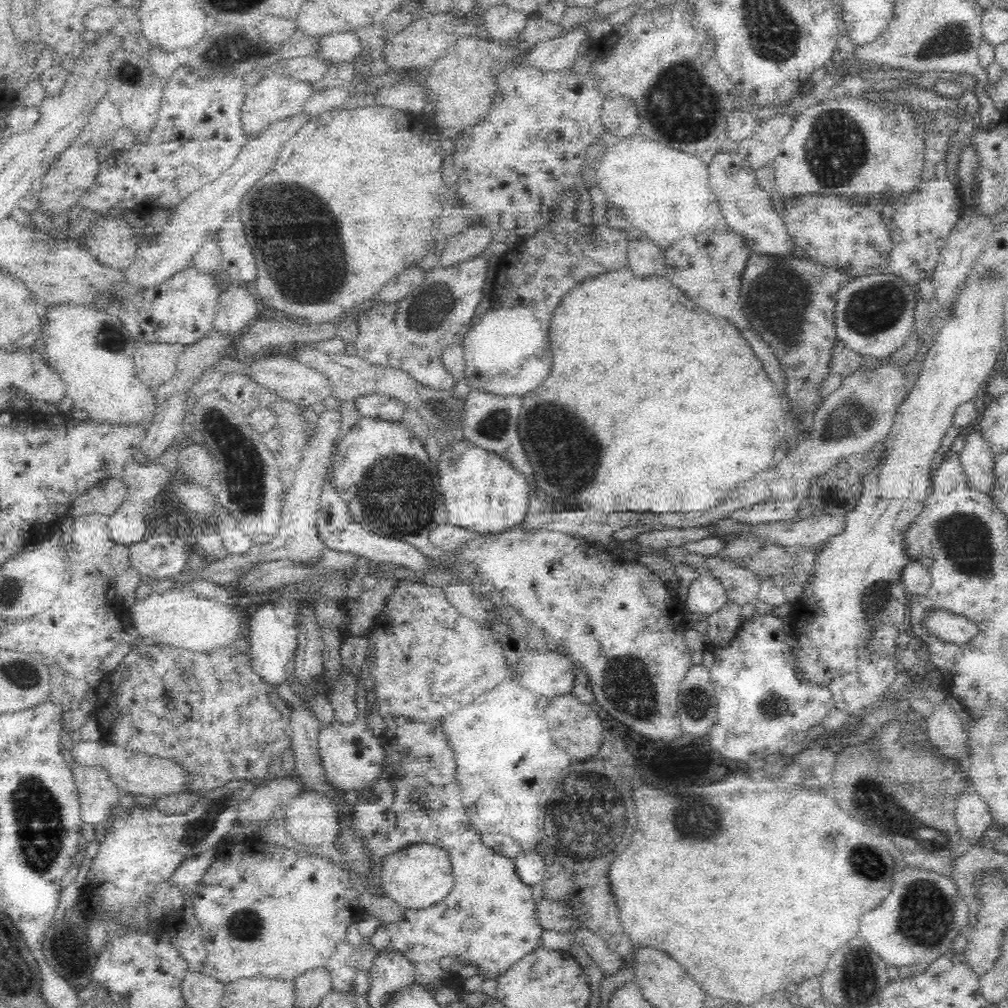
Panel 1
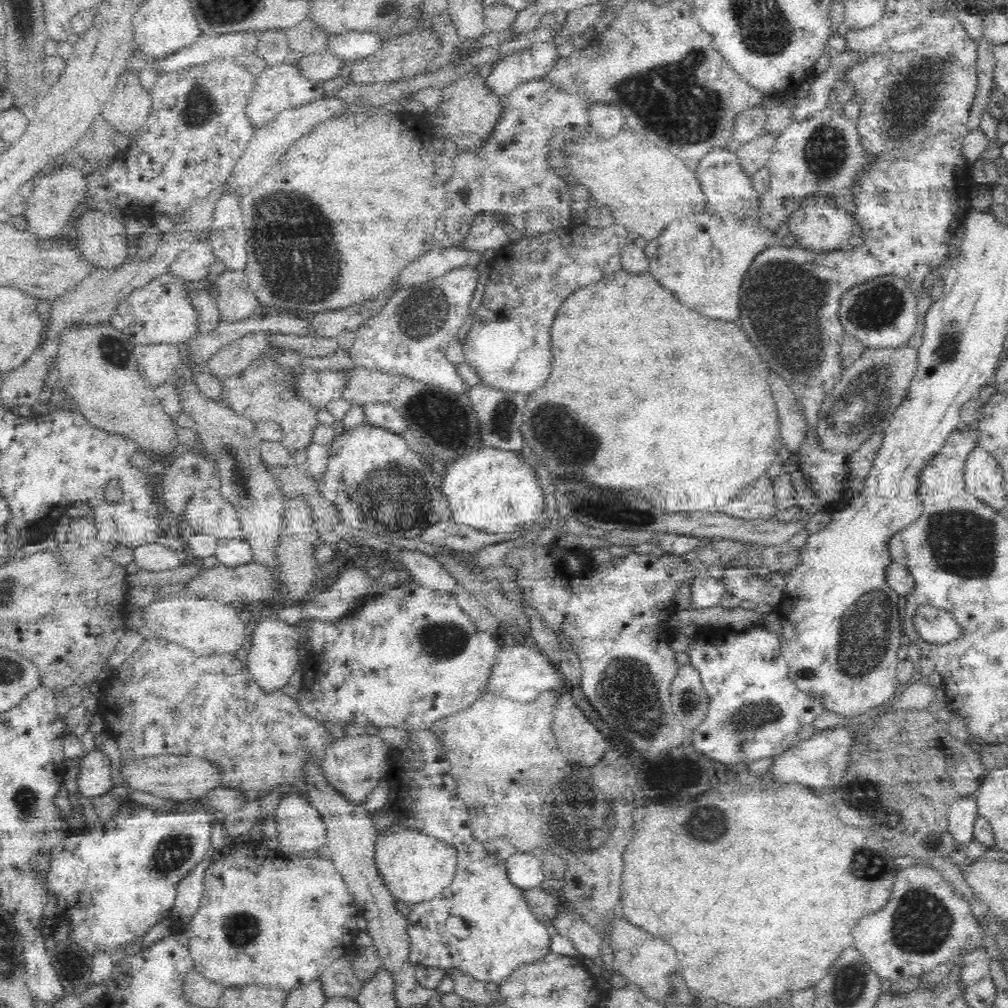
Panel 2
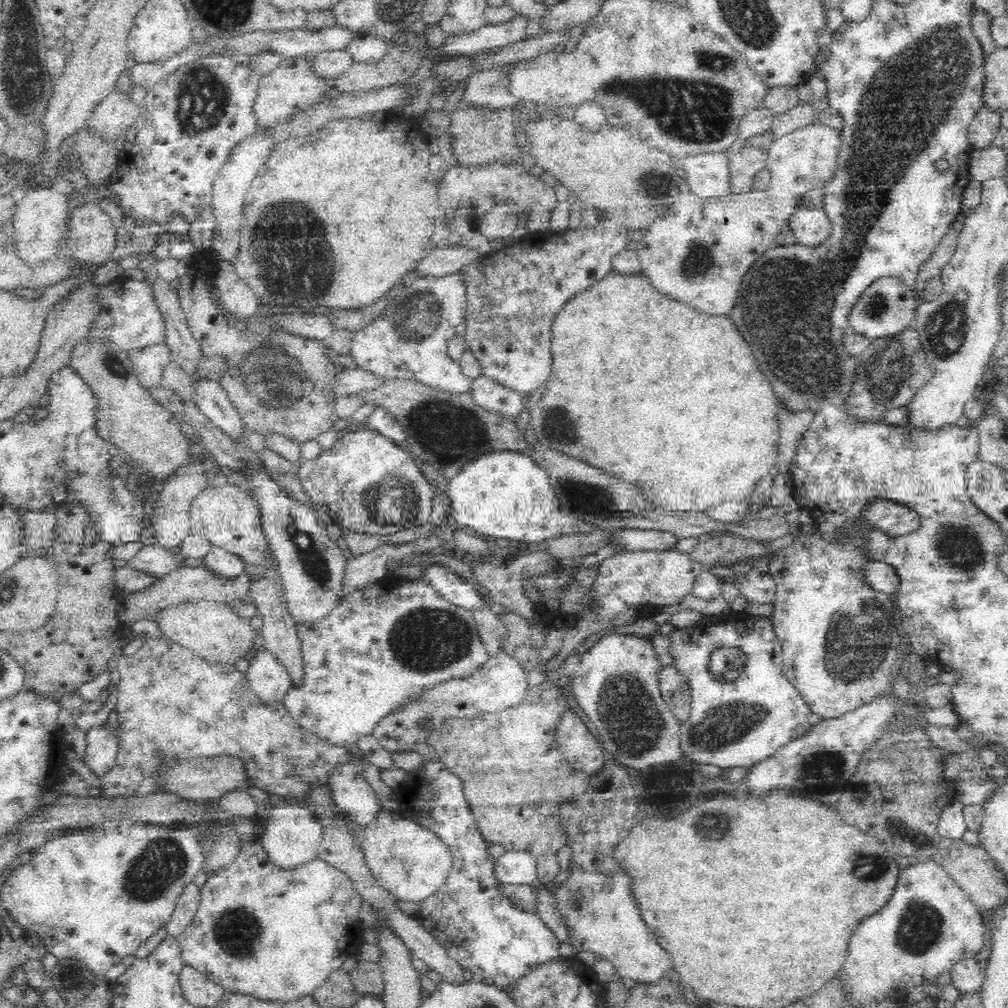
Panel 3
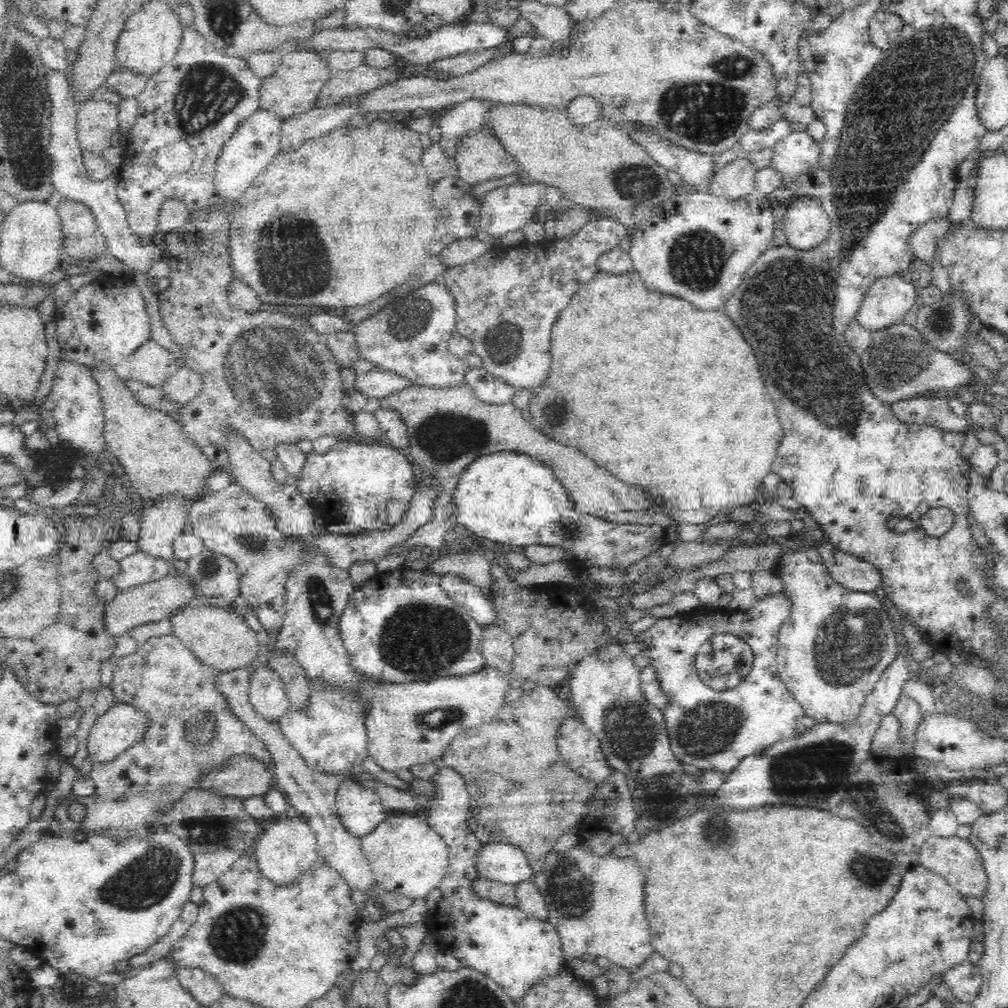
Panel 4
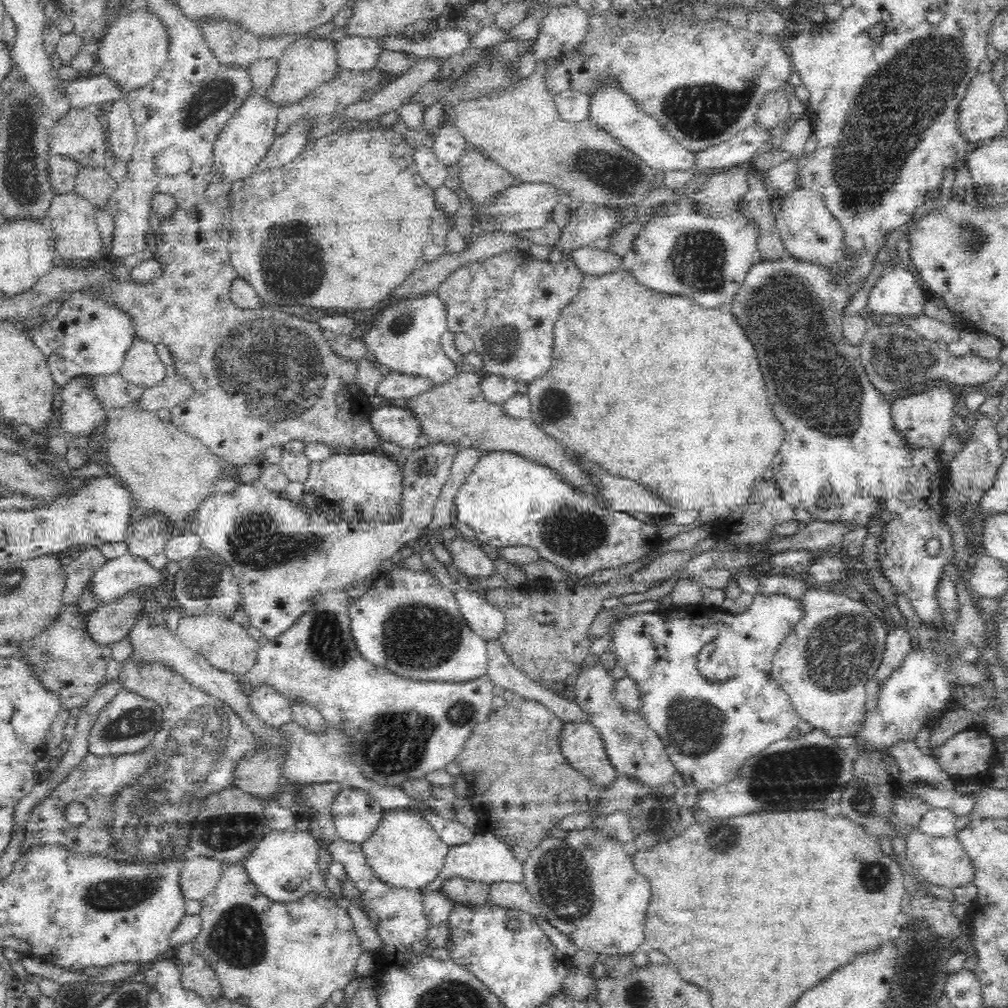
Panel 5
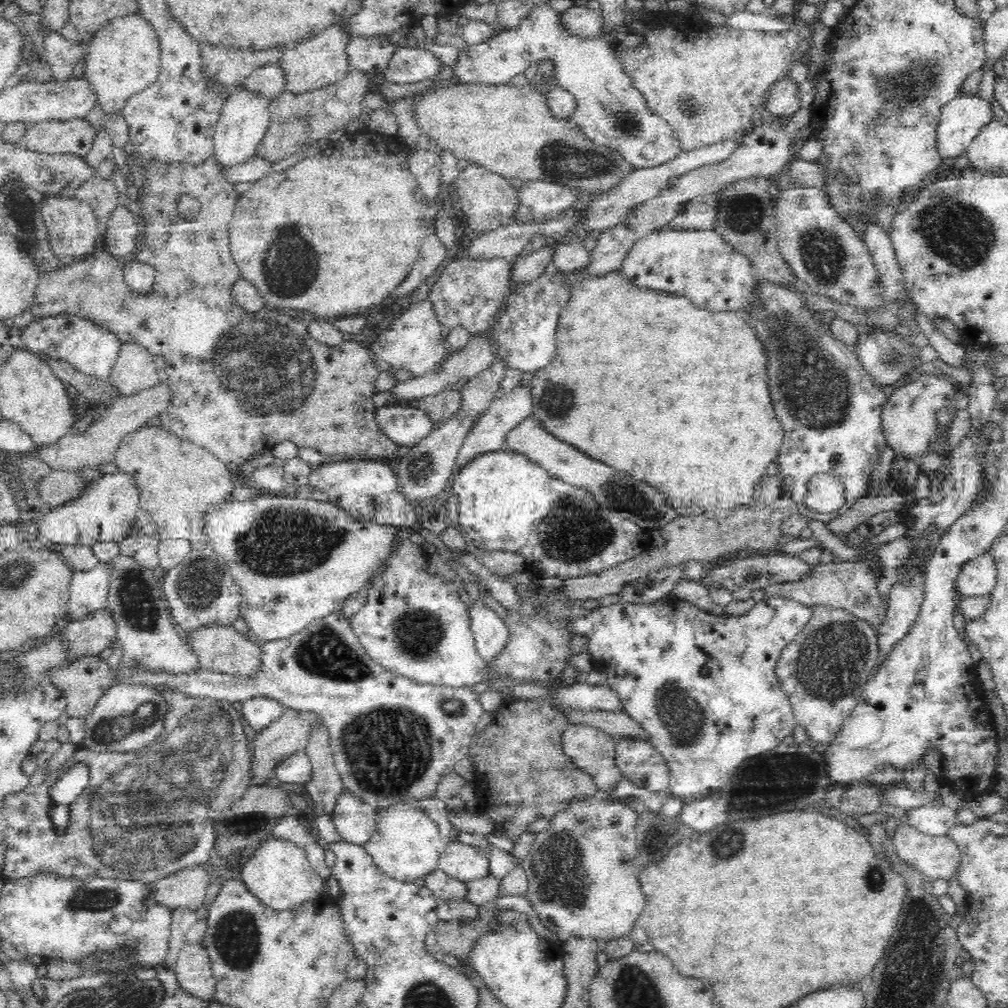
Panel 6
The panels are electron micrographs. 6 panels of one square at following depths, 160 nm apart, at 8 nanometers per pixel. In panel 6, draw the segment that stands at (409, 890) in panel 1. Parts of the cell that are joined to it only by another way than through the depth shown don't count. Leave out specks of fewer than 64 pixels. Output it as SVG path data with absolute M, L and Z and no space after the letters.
M398 803L377 810L375 833L363 847L381 873L397 881L412 883L412 880L424 879L439 869L440 855L448 843L440 836L438 825L422 808L410 803Z

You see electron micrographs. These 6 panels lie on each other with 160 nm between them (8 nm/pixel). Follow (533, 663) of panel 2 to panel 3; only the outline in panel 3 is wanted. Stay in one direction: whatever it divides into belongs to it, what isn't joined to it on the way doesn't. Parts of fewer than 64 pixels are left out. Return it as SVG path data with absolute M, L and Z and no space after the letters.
M500 650L488 660L488 663L472 674L471 678L454 678L446 684L436 686L436 690L428 690L420 696L418 702L404 706L402 710L388 714L373 730L382 747L390 752L404 752L414 750L414 744L426 742L432 730L440 730L446 716L475 717L486 711L504 710L508 706L518 706L526 700L530 686L529 672L520 665L518 658Z

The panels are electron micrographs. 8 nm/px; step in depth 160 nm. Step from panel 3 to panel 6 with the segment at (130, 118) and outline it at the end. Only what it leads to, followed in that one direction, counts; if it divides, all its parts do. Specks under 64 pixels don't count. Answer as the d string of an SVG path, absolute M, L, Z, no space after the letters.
M84 118L45 121L28 125L22 146L39 154L74 154L84 159L98 131Z

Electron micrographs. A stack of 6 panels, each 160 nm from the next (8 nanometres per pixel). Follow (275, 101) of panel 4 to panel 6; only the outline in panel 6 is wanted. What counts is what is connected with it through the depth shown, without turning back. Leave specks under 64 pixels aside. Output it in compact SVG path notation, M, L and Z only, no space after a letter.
M335 23L315 37L284 47L282 58L279 58L278 62L285 76L283 92L302 94L343 79L350 69L345 51L350 36L352 35L347 28L342 27L340 23Z

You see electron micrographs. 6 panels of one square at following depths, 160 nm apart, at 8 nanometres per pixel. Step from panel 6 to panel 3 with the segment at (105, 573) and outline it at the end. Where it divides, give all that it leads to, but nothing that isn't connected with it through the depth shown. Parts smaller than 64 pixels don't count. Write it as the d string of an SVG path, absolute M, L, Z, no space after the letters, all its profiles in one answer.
M144 543L140 552L129 560L127 564L150 575L159 577L176 570L181 563L176 560L171 549L162 547L160 544Z

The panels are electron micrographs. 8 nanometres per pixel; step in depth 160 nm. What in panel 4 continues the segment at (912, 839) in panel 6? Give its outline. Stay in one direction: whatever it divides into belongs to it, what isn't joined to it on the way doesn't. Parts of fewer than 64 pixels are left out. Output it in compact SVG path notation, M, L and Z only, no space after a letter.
M957 835L950 838L931 836L919 852L919 865L946 878L948 883L964 896L982 899L986 895L988 876L984 868L984 859L967 839L962 839Z

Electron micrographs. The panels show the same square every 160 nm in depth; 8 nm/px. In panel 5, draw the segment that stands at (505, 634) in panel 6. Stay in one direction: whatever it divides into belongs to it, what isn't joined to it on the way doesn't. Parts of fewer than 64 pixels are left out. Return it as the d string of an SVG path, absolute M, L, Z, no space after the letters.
M462 582L462 588L453 593L460 613L472 630L485 641L498 638L506 626L504 614L479 591Z

